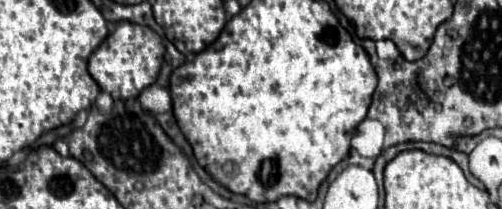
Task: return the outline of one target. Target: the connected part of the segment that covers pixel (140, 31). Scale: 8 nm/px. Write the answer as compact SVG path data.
M120 21L116 25L116 31L110 33L102 41L102 45L90 55L88 71L100 85L100 89L110 93L114 99L130 99L130 97L134 99L142 93L142 89L146 89L158 79L162 57L164 47L158 33L154 33L150 27L144 25Z

